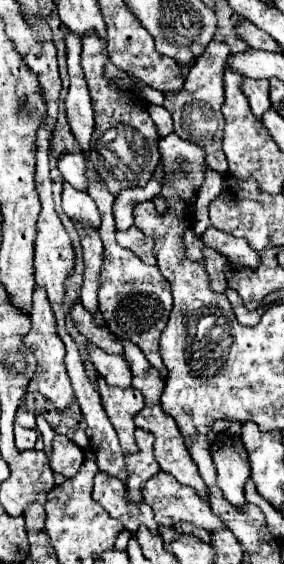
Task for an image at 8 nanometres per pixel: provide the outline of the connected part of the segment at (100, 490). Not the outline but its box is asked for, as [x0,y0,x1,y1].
[94,472,158,534]

